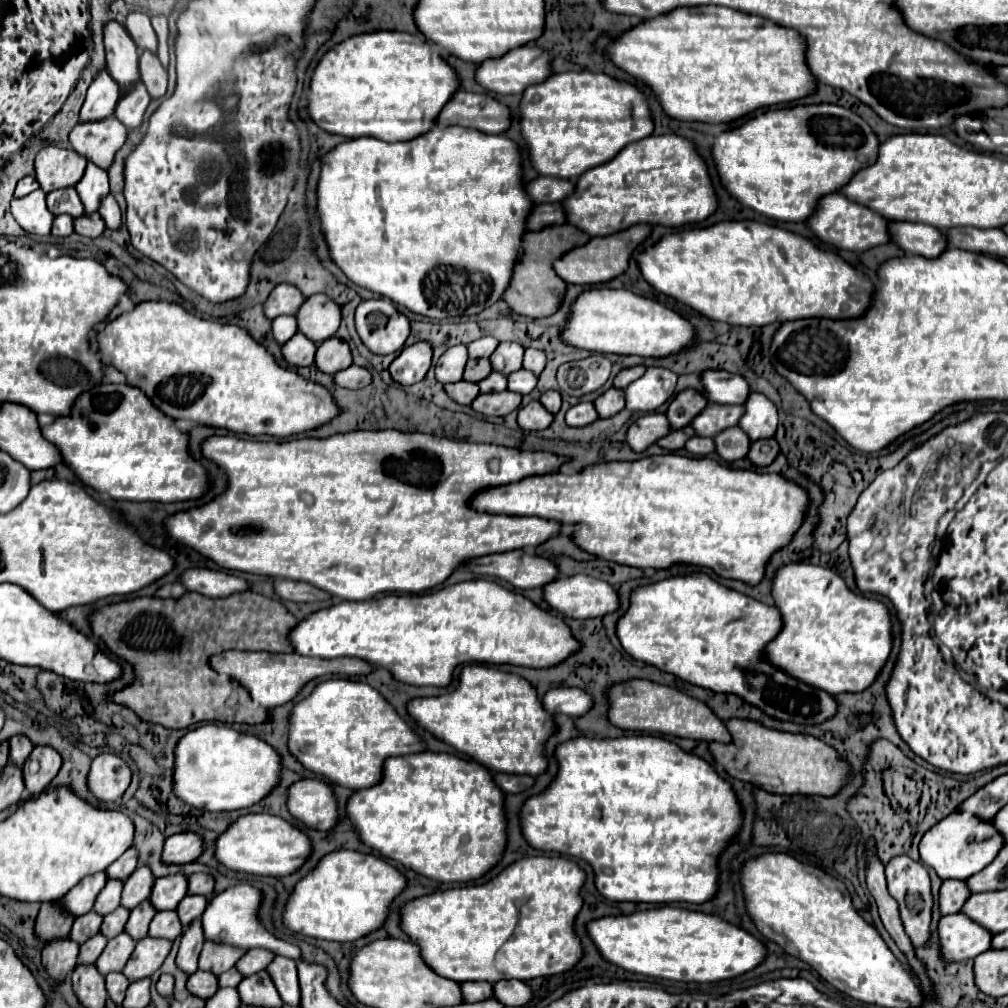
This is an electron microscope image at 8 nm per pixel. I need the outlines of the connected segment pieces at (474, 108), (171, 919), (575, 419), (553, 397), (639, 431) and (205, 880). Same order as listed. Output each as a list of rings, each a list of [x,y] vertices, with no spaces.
[[[454,92],[434,124],[464,126],[488,134],[500,134],[508,128],[508,122],[510,122],[508,108],[494,100],[490,94]]]
[[[156,912],[156,916],[150,922],[148,936],[174,940],[180,932],[182,932],[182,924],[180,924],[176,912]]]
[[[578,402],[566,412],[566,424],[568,426],[588,426],[598,418],[598,412],[592,402]]]
[[[548,390],[548,392],[544,392],[542,396],[540,396],[540,402],[542,402],[542,406],[548,410],[548,412],[552,412],[552,414],[556,414],[558,410],[560,410],[560,394],[556,392],[556,390]]]
[[[650,412],[640,416],[626,432],[626,442],[634,452],[644,452],[656,438],[670,432],[670,424],[662,412]]]
[[[192,874],[188,876],[188,894],[208,896],[214,888],[214,880],[208,874]]]

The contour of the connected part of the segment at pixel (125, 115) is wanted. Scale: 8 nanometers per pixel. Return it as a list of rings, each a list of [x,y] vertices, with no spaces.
[[[138,84],[120,98],[114,114],[126,126],[126,130],[136,130],[144,122],[148,104],[150,104],[150,96],[148,96],[146,88],[144,88],[144,84]]]

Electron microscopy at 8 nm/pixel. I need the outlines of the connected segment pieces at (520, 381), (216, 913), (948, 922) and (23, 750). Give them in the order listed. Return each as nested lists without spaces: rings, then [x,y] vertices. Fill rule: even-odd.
[[[516,370],[516,372],[512,372],[508,376],[508,390],[518,392],[518,394],[524,396],[524,394],[530,394],[534,390],[536,382],[538,382],[538,378],[532,372],[528,372],[528,370]]]
[[[238,884],[238,886],[232,886],[228,890],[220,892],[218,896],[214,896],[212,902],[208,904],[208,908],[204,910],[202,918],[200,918],[202,928],[204,928],[204,938],[210,940],[210,942],[216,942],[216,944],[230,944],[230,946],[236,946],[236,948],[242,948],[242,950],[266,948],[266,950],[272,950],[274,954],[282,954],[282,956],[298,960],[300,948],[296,948],[294,944],[288,944],[284,940],[274,938],[270,932],[266,932],[258,924],[256,910],[258,910],[260,898],[262,898],[262,894],[256,888],[252,888],[250,884]]]
[[[964,914],[942,916],[938,922],[940,956],[944,962],[972,960],[990,948],[992,934]]]
[[[12,736],[10,740],[10,762],[14,766],[22,766],[32,752],[32,742],[26,736]]]

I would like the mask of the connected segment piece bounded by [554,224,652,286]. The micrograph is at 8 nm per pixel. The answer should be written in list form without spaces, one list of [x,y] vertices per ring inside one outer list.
[[[634,224],[622,232],[610,234],[610,236],[602,236],[602,238],[592,238],[590,242],[586,242],[580,248],[574,248],[570,252],[566,252],[558,262],[554,262],[554,272],[568,284],[600,284],[600,282],[608,282],[614,276],[622,274],[628,266],[628,258],[630,258],[630,240],[632,240],[632,250],[650,234],[650,226],[648,224]]]

